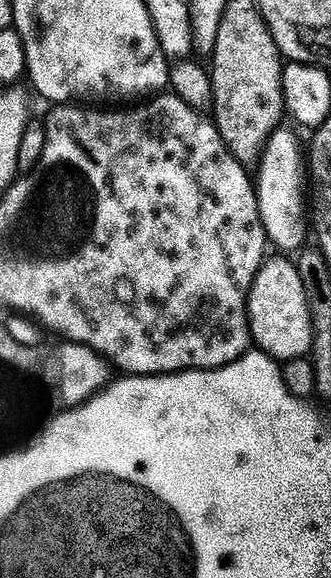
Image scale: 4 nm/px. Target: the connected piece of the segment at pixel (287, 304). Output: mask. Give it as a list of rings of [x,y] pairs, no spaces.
[[[277,256],[281,258],[270,257],[266,261],[265,265],[262,266],[261,271],[257,273],[257,279],[253,282],[253,288],[249,291],[249,329],[251,331],[251,338],[254,343],[264,353],[268,354],[270,358],[276,360],[278,363],[284,364],[289,362],[292,358],[303,358],[306,357],[313,349],[313,325],[311,324],[311,312],[307,308],[307,292],[303,292],[303,280],[299,280],[299,272],[297,271],[296,265],[292,261],[288,262],[288,257]]]

